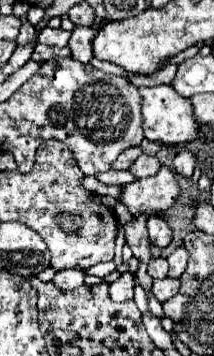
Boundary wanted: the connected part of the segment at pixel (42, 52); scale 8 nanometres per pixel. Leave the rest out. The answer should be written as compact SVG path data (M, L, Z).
M36 44L34 52L32 52L34 62L46 62L46 60L52 60L52 58L62 58L62 56L70 56L70 50L68 48L54 48L54 46Z

